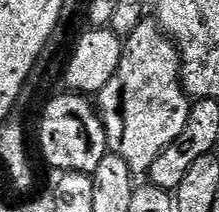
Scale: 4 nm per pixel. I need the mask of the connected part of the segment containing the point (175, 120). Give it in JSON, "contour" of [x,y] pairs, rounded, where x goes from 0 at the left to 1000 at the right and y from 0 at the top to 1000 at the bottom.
{"contour":[[[658,90],[566,179],[548,316],[530,316],[530,354],[511,354],[511,373],[438,458],[438,509],[484,604],[498,698],[543,722],[621,825],[680,821],[712,750],[840,618],[872,491],[872,462],[831,406],[831,269],[808,212],[776,189],[717,94]]]}

